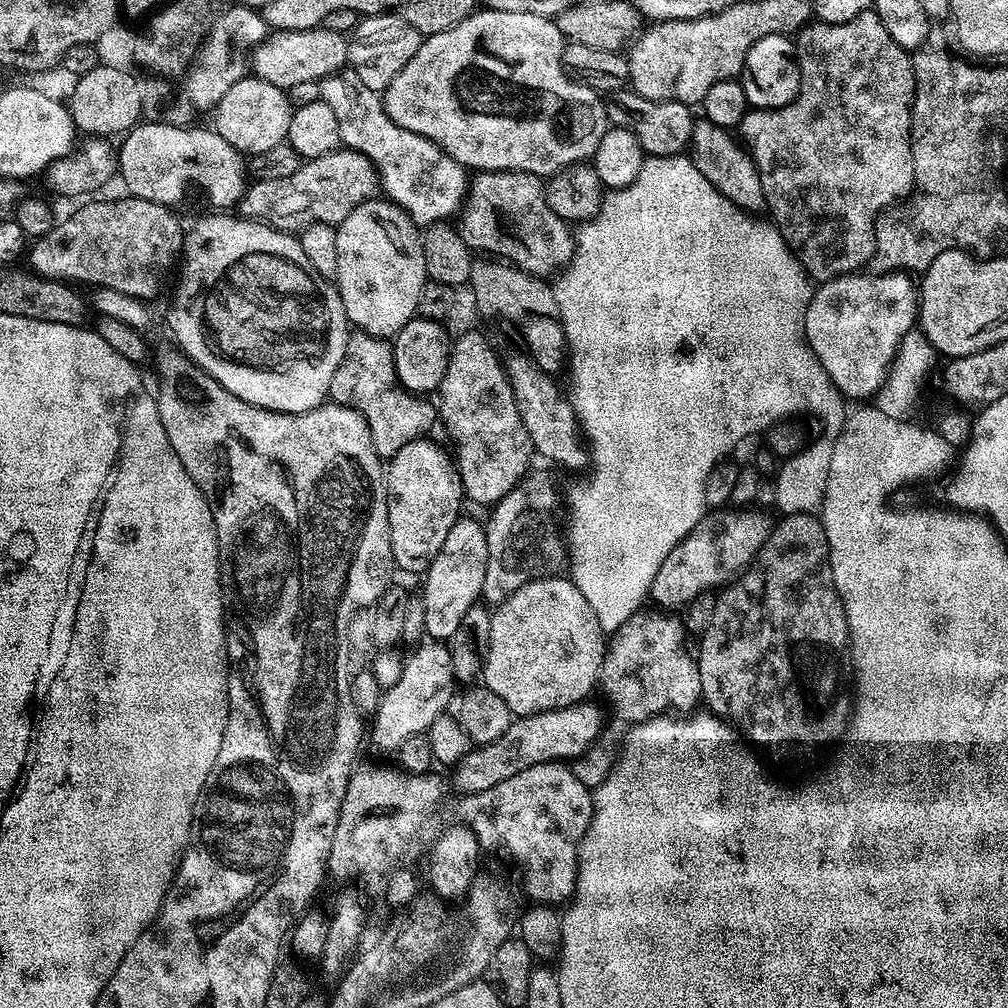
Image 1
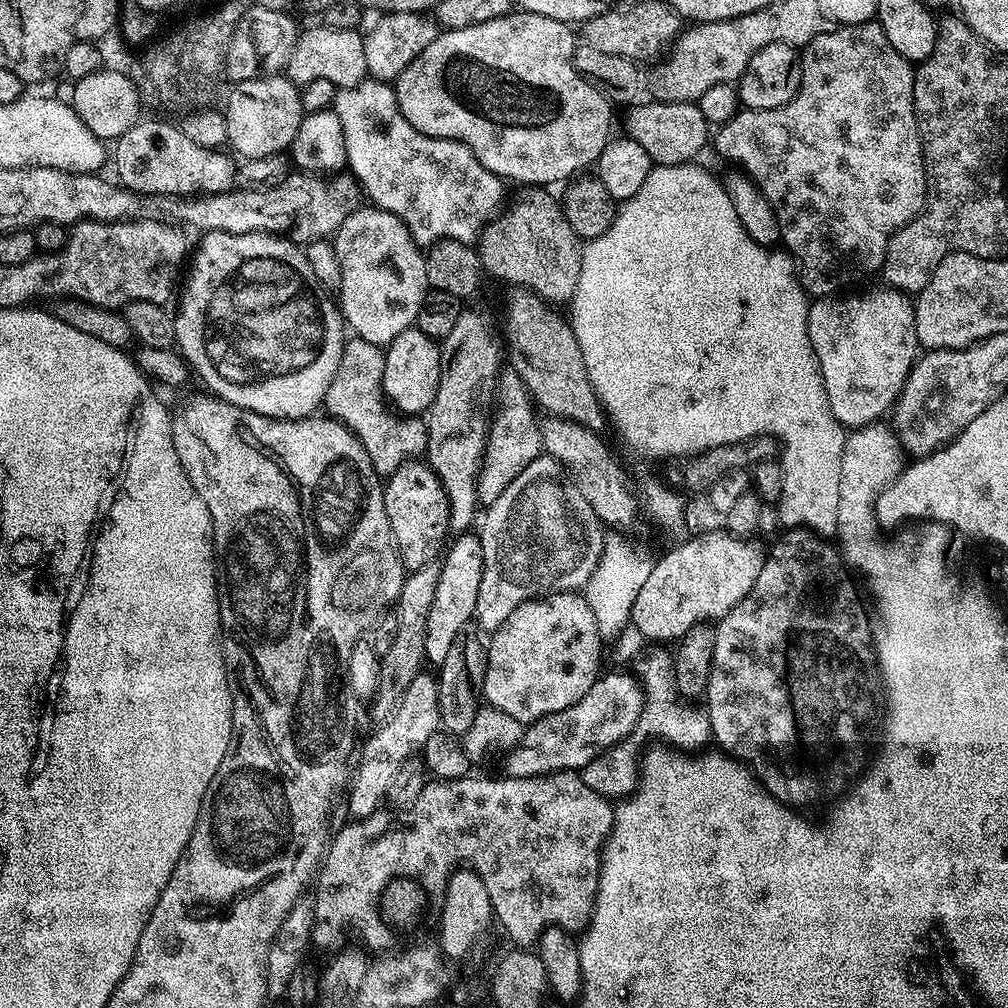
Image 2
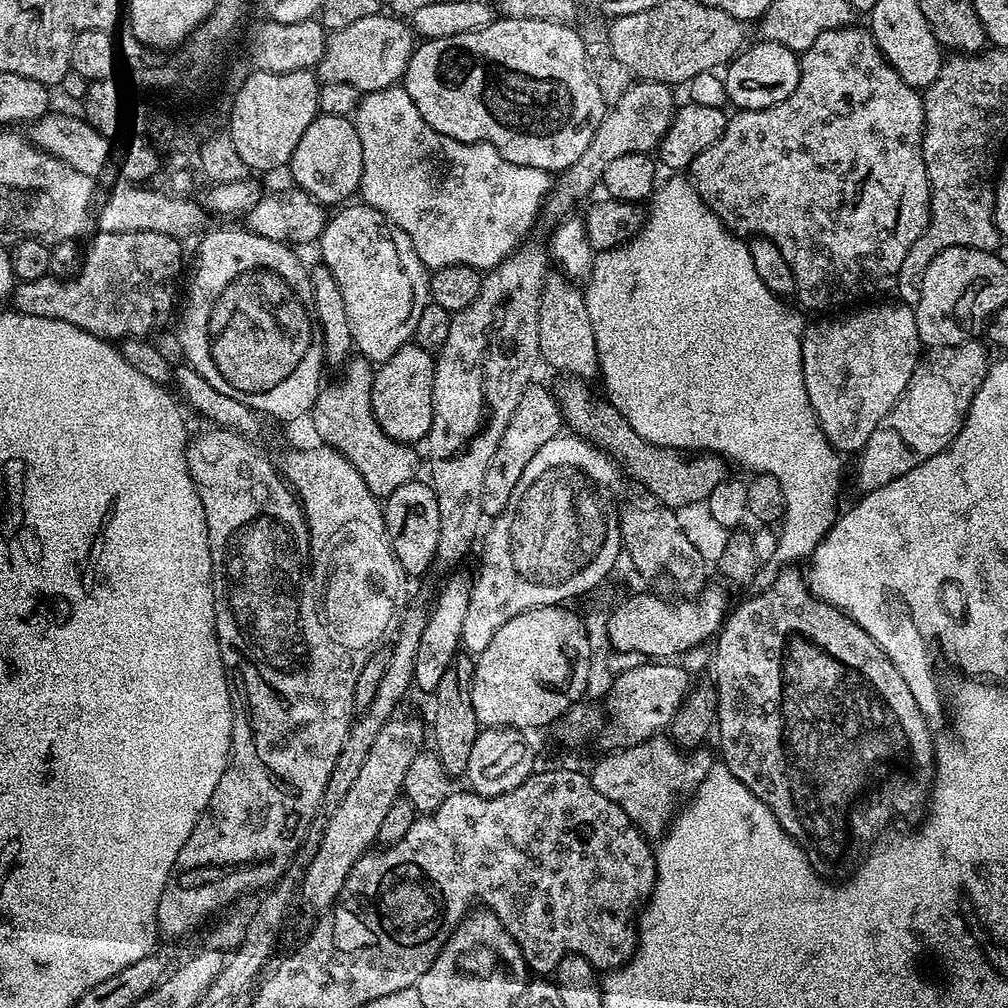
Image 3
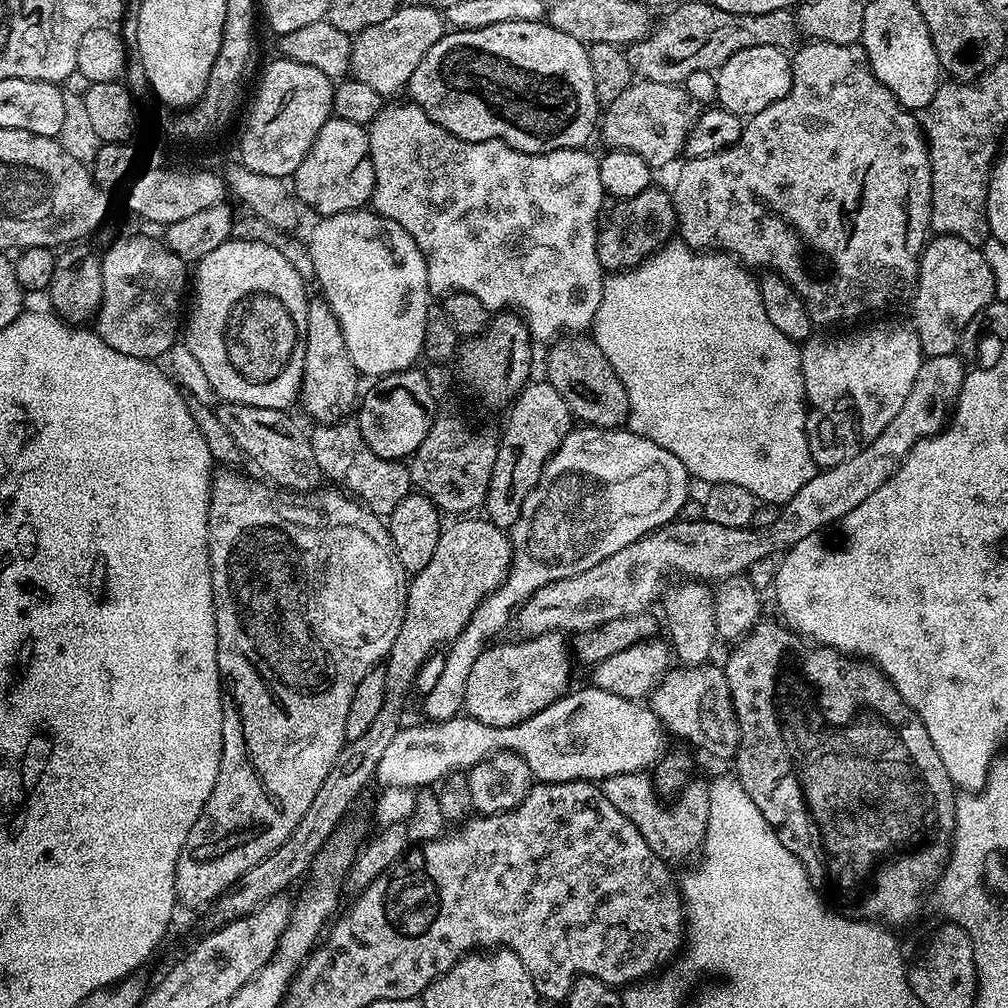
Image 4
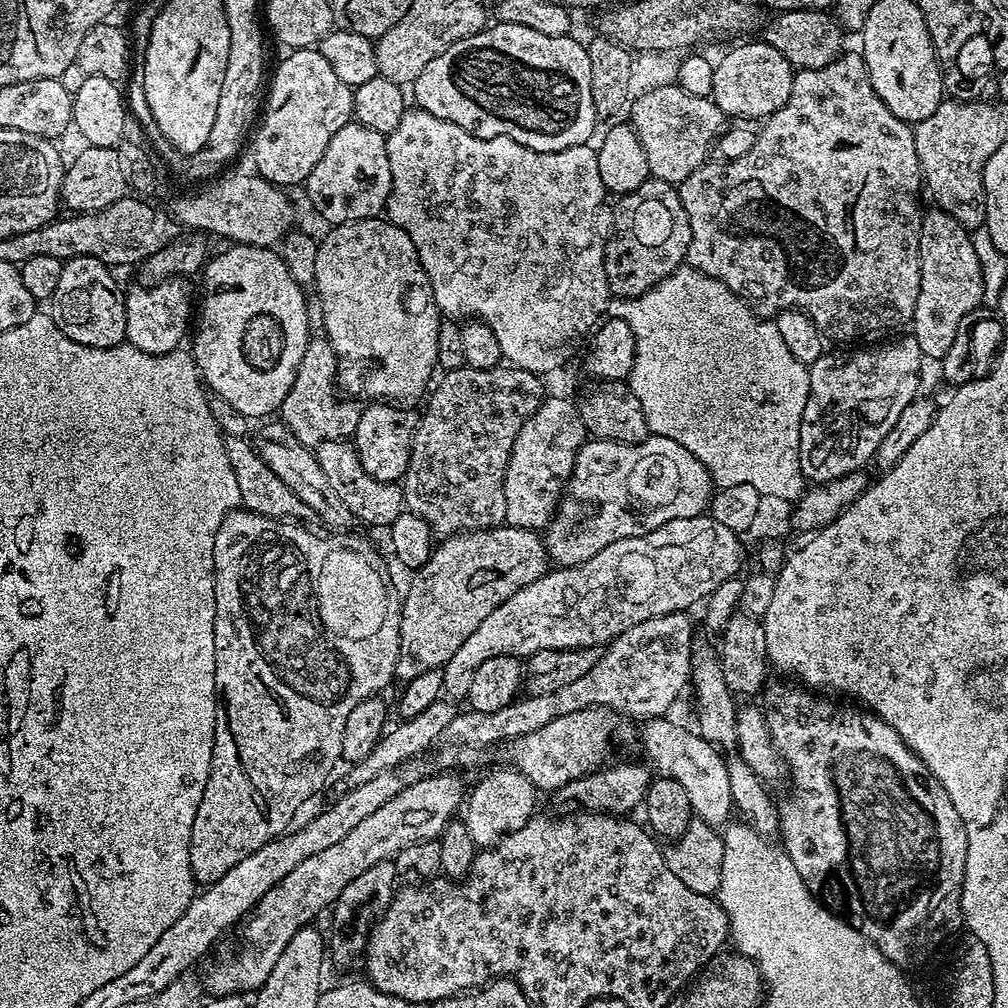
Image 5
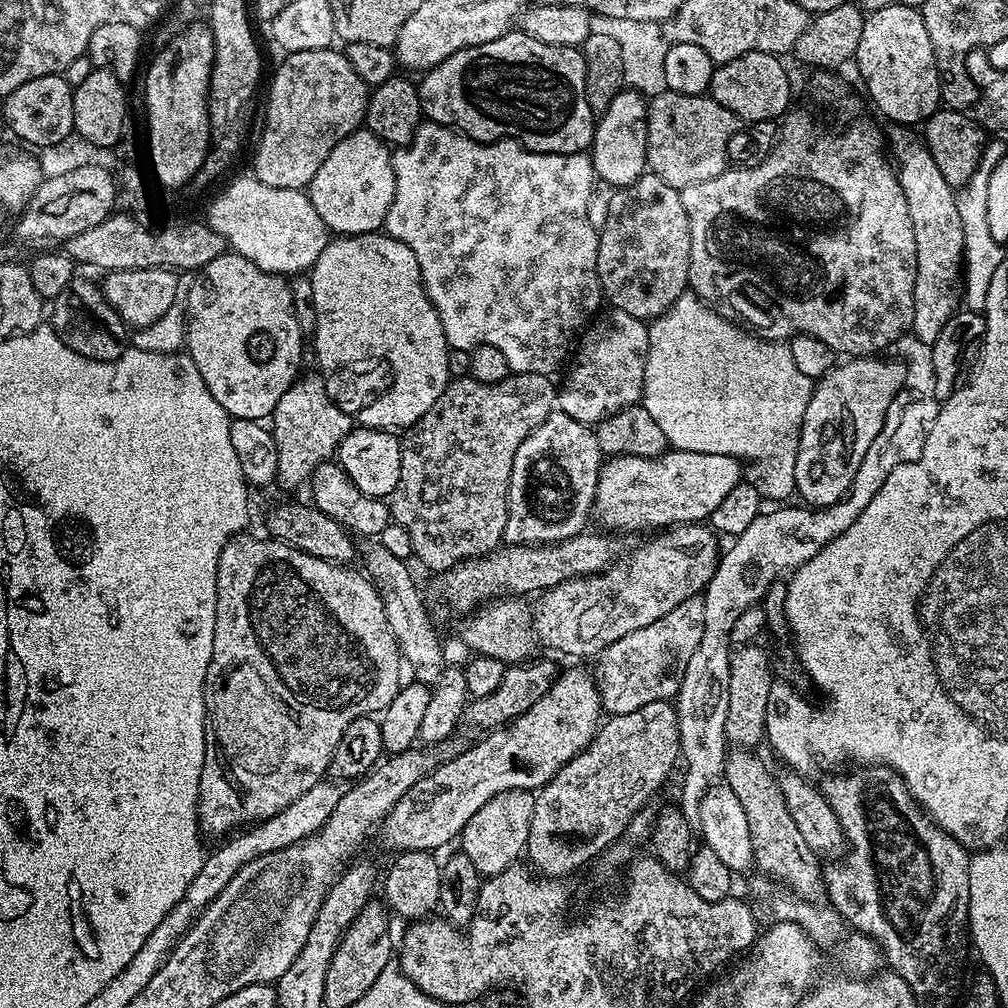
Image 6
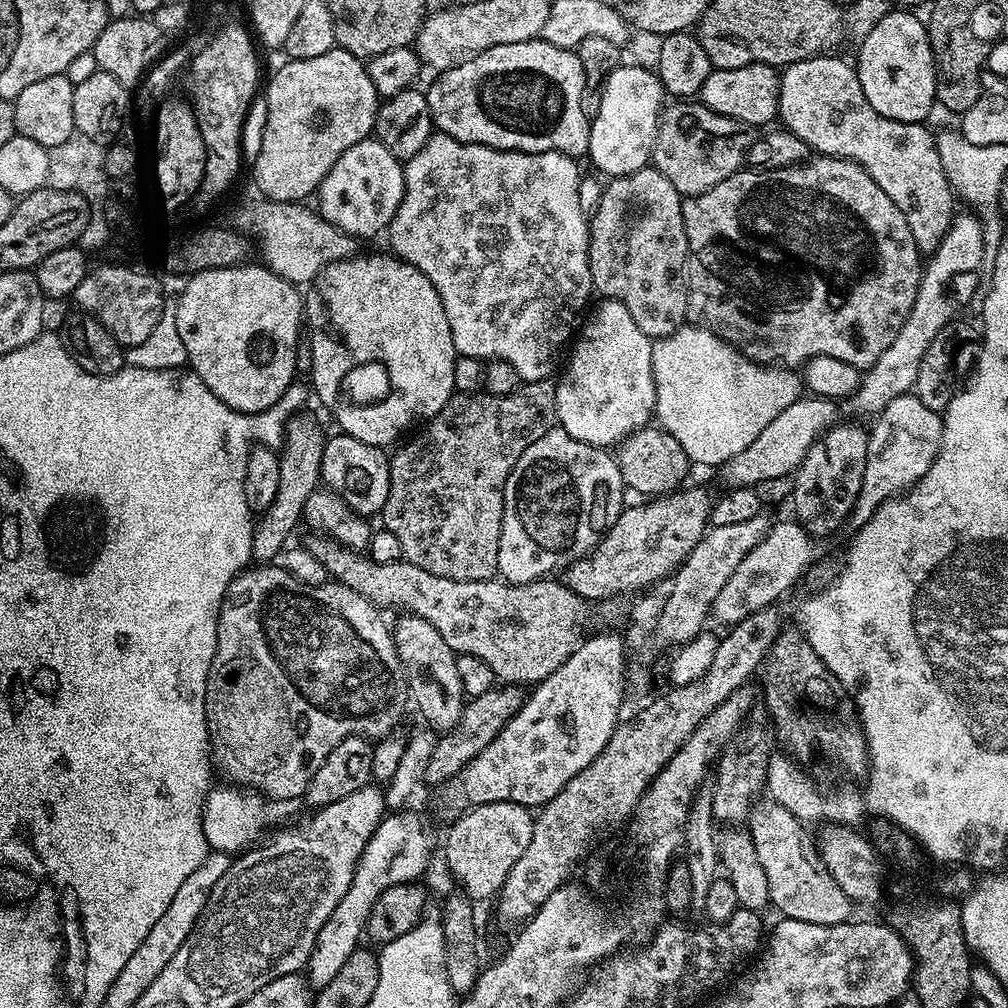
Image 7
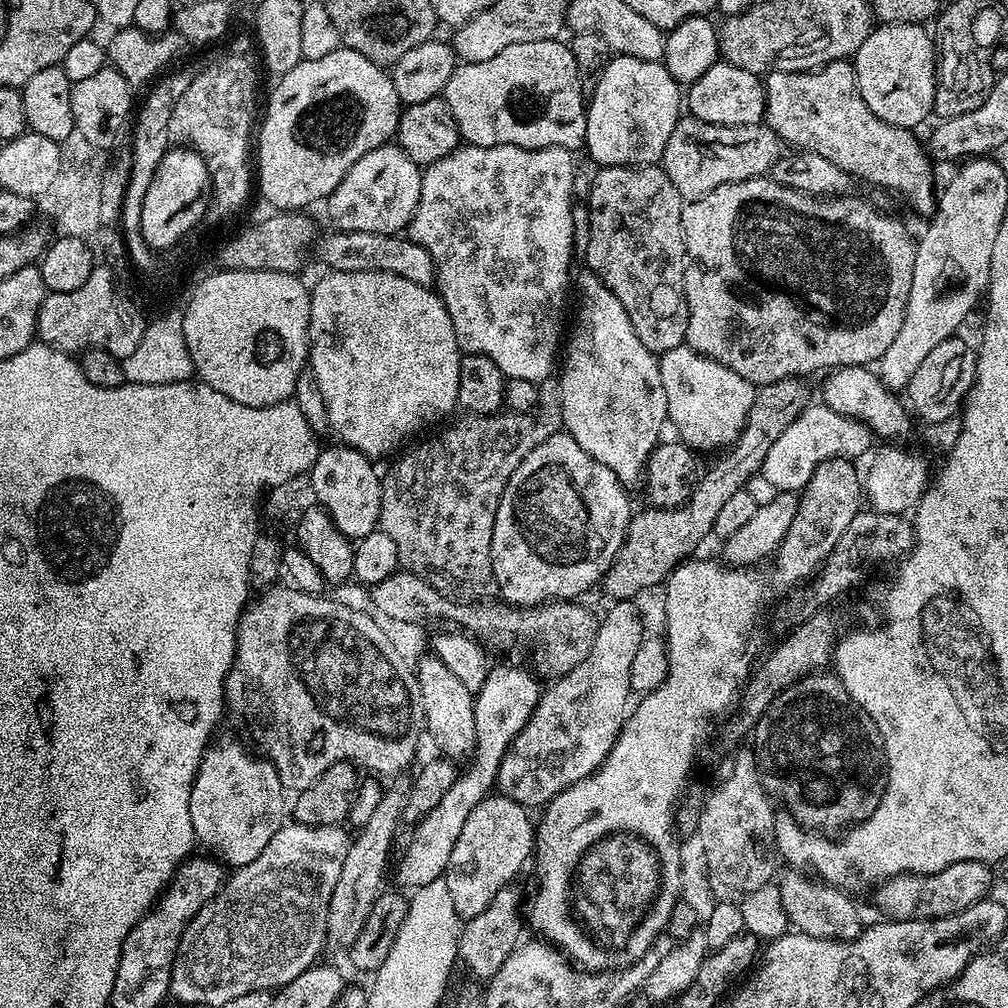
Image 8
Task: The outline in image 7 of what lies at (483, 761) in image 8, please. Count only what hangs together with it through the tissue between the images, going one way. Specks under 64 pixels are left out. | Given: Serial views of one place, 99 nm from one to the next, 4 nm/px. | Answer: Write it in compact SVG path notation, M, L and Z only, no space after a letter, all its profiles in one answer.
M396 810L384 816L358 858L350 886L346 890L346 894L342 894L342 902L338 902L338 906L334 906L334 914L330 914L330 918L326 918L325 924L322 925L322 930L318 930L314 950L306 965L306 979L313 989L324 988L334 979L334 974L338 974L338 970L342 970L342 966L346 966L350 954L354 954L356 949L361 947L364 928L368 925L370 918L370 910L374 910L374 902L378 902L378 898L382 898L382 890L390 890L390 886L395 884L419 881L420 875L427 870L428 863L432 860L432 851L435 848L437 851L438 848L438 836L436 840L436 832L426 817L408 811Z

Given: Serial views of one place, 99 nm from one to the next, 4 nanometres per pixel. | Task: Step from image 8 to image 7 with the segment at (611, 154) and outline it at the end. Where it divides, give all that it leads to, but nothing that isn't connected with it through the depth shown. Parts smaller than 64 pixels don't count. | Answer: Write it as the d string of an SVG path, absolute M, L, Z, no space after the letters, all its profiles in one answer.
M621 63L619 68L612 71L610 78L606 78L600 91L598 114L590 120L587 159L592 159L593 166L605 172L608 178L634 174L639 168L649 167L656 127L665 104L664 87L651 67Z

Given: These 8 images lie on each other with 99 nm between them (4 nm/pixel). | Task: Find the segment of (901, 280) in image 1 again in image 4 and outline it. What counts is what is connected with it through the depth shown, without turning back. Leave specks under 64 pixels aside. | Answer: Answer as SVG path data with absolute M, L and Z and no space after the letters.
M908 322L876 324L845 336L818 336L803 341L800 365L808 406L808 445L812 461L823 470L854 458L882 434L911 393L924 351Z

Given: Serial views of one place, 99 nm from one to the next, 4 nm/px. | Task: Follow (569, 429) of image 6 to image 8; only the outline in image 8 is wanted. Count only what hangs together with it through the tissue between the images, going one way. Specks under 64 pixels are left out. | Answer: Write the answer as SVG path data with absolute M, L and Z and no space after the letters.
M561 430L556 435L546 438L546 442L534 446L534 450L530 450L530 454L526 454L526 458L522 458L522 462L516 467L514 474L510 474L510 482L498 502L498 510L494 518L492 578L495 591L500 591L499 599L506 604L515 605L517 608L528 608L534 607L536 604L543 604L545 601L575 601L583 592L590 591L595 584L597 587L614 562L624 541L624 535L628 532L628 521L634 515L634 508L628 505L628 496L624 492L627 491L625 485L620 483L620 479L602 462L598 462L590 454L586 454L586 450L582 450L582 446L578 446L578 442L574 442L574 438L569 436L567 431Z

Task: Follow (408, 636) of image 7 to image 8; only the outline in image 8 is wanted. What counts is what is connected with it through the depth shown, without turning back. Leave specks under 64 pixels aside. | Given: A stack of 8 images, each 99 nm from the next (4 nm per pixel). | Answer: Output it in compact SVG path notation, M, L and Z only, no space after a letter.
M434 654L420 656L414 665L416 685L420 691L420 701L424 711L423 727L426 736L432 739L432 744L437 748L441 757L453 762L467 761L473 750L476 749L476 731L474 730L474 694L458 682L455 674L450 674L446 666Z

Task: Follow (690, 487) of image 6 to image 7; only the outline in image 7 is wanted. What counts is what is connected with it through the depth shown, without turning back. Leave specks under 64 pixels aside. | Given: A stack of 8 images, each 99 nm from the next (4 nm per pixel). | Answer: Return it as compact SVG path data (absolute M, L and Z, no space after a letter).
M814 395L786 406L786 410L782 410L778 418L774 418L774 422L770 422L770 426L766 426L766 430L762 430L762 434L758 434L758 438L754 438L746 450L742 450L742 454L734 454L734 458L722 465L725 485L728 488L742 488L791 477L800 467L802 458L806 458L810 446L814 446L816 439L832 427L837 419L836 407L837 401Z

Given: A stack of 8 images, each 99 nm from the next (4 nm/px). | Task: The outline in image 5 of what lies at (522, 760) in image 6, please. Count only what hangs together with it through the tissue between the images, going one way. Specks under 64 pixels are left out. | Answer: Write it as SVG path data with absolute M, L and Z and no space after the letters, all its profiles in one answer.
M441 771L441 776L424 776L421 780L405 783L404 789L386 806L378 806L374 814L362 818L342 842L329 846L318 854L310 854L306 862L298 862L282 882L278 882L252 909L247 917L248 929L244 932L244 952L232 952L216 960L204 972L203 991L212 996L234 996L252 994L259 989L274 970L278 954L286 950L286 942L298 934L298 930L309 927L320 911L331 909L339 900L342 890L362 870L370 870L383 860L392 860L406 846L419 840L436 840L442 830L461 811L466 800L466 784L451 771Z

